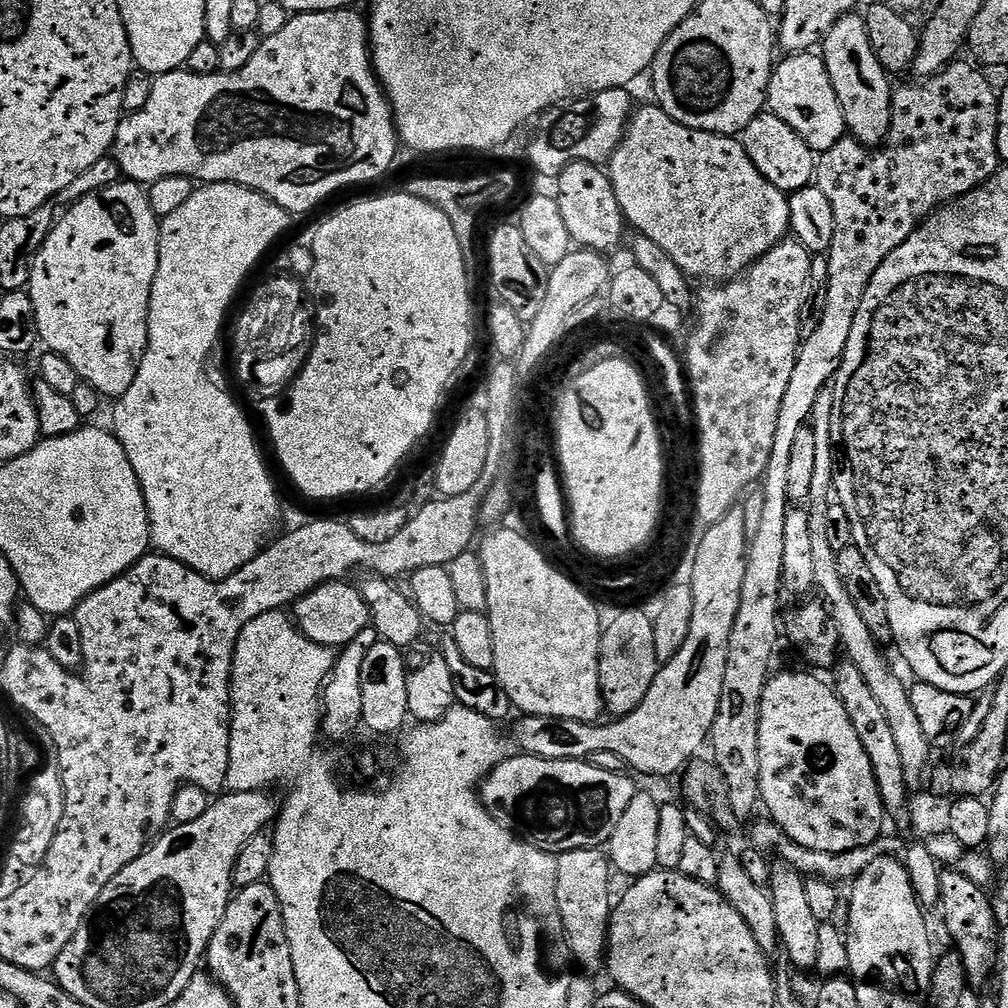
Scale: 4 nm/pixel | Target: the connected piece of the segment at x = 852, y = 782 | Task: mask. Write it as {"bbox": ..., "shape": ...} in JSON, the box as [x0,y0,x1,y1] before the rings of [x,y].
{"bbox":[758,672,886,852],"shape":[[[778,672],[765,686],[760,707],[758,782],[763,811],[769,812],[765,813],[785,836],[810,850],[845,852],[877,843],[884,820],[886,824],[884,803],[874,778],[874,766],[835,687],[808,672]]]}

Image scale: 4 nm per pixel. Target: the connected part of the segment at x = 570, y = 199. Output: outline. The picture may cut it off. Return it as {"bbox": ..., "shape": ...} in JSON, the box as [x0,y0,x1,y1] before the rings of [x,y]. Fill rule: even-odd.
{"bbox":[554,162,626,254],"shape":[[[574,162],[561,170],[554,184],[554,197],[569,230],[571,243],[581,249],[611,254],[619,246],[620,239],[625,239],[626,221],[607,171],[599,164]]]}

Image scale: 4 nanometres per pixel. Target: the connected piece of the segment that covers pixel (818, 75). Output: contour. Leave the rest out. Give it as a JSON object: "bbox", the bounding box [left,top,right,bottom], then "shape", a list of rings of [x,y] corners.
{"bbox":[767,50,846,154],"shape":[[[809,50],[784,57],[785,60],[781,64],[779,61],[772,69],[767,107],[778,118],[782,118],[786,126],[795,130],[811,146],[813,152],[819,154],[830,150],[830,146],[845,139],[846,127],[842,106],[839,105],[838,94],[834,94],[823,55]]]}

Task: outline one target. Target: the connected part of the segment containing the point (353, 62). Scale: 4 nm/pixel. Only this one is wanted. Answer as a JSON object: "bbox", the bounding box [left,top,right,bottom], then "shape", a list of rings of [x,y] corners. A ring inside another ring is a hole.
{"bbox":[114,8,398,214],"shape":[[[339,8],[329,12],[301,12],[288,18],[288,21],[277,30],[273,36],[265,35],[258,46],[258,54],[242,66],[242,70],[233,72],[215,72],[214,74],[194,74],[187,70],[167,72],[155,77],[150,90],[150,102],[142,106],[142,110],[127,113],[121,119],[114,145],[116,164],[120,167],[121,177],[125,181],[149,186],[159,179],[184,176],[193,182],[205,184],[241,184],[255,192],[261,192],[278,206],[285,208],[289,214],[308,212],[316,208],[327,196],[348,188],[351,184],[368,184],[379,176],[384,176],[392,168],[396,160],[398,149],[398,129],[396,120],[392,116],[392,107],[388,104],[388,96],[384,87],[376,76],[376,69],[372,66],[372,54],[368,39],[368,22],[356,10]]]}

